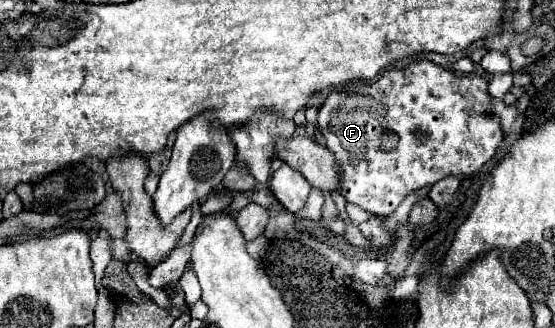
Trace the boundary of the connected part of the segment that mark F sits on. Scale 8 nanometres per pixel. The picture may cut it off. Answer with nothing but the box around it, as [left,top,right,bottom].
[317,59,503,217]

